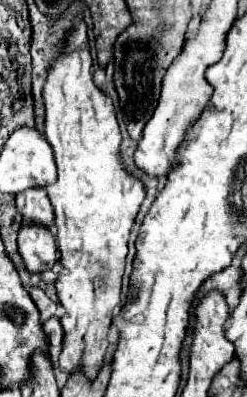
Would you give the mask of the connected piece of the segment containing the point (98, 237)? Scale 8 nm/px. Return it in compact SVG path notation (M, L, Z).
M82 17L74 21L74 29L68 35L64 53L56 59L44 85L44 105L46 105L46 141L52 145L58 179L48 185L48 197L54 207L54 225L58 227L58 251L60 263L66 273L56 281L56 293L60 305L64 307L62 327L64 327L64 347L58 365L62 371L84 371L90 379L96 377L100 365L104 363L108 351L108 327L114 309L120 305L122 275L128 253L128 235L132 223L138 215L140 203L144 201L144 187L140 181L132 179L118 157L120 149L120 129L114 115L112 99L106 97L92 81L92 55L86 39L86 23Z

